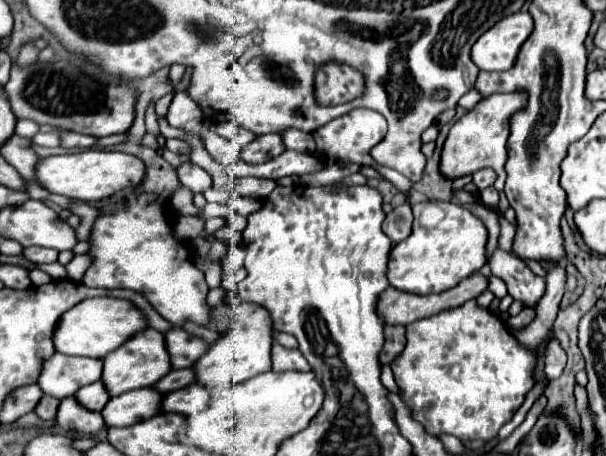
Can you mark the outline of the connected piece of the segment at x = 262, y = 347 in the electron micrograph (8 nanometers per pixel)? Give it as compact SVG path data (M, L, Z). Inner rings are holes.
M237 303L233 307L233 325L209 347L209 351L195 363L197 381L207 385L209 401L213 391L209 387L223 387L233 383L243 383L259 373L271 371L271 345L273 345L275 327L267 309L255 303Z

